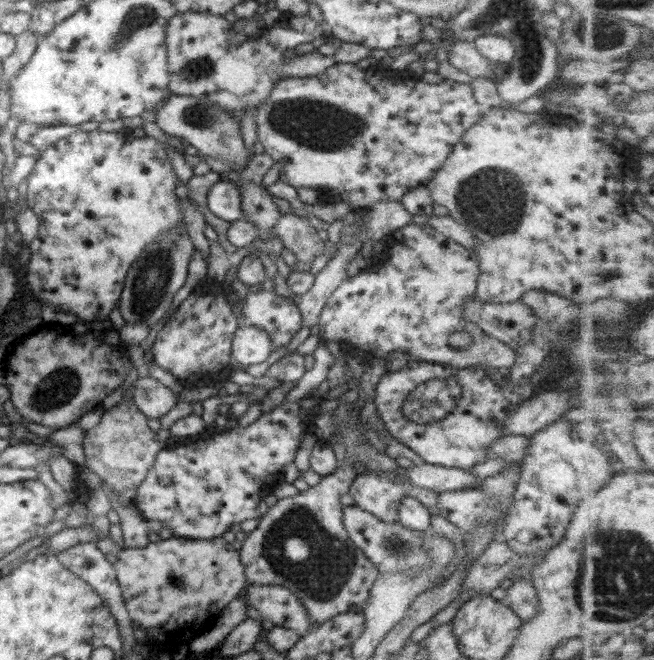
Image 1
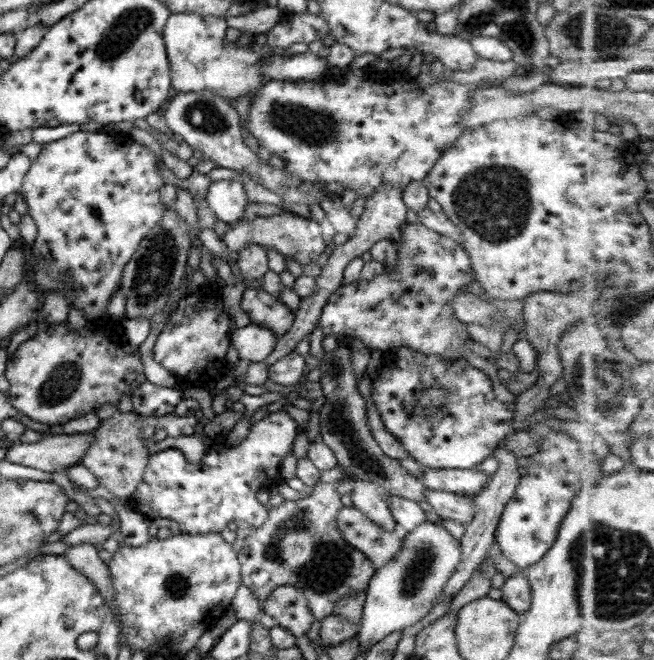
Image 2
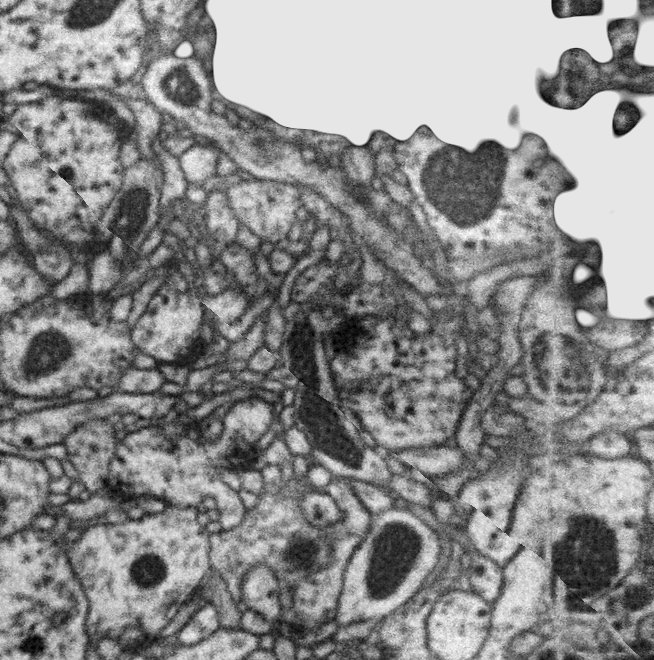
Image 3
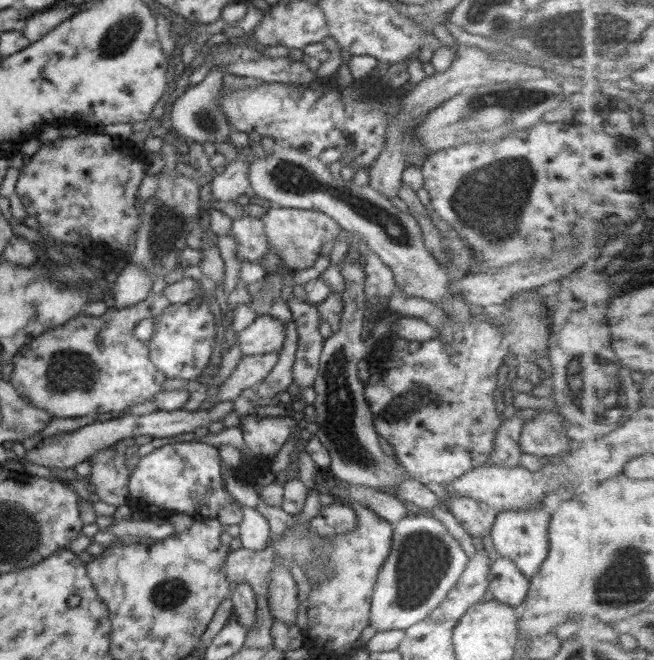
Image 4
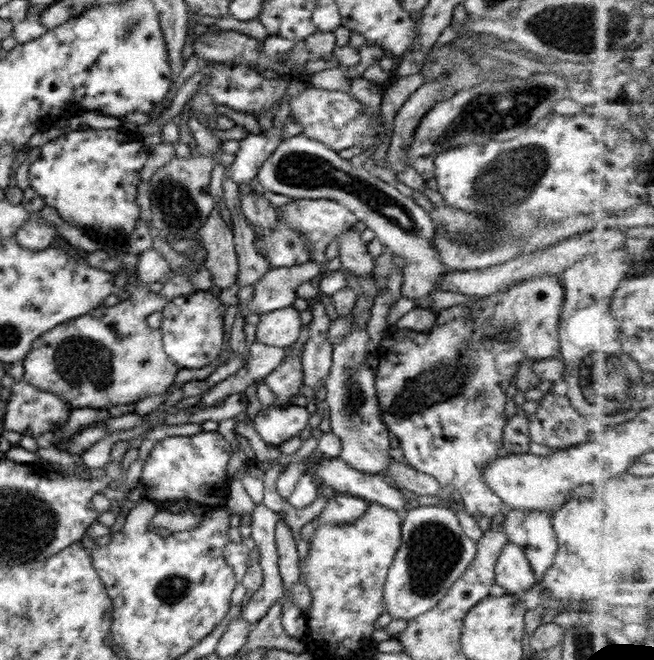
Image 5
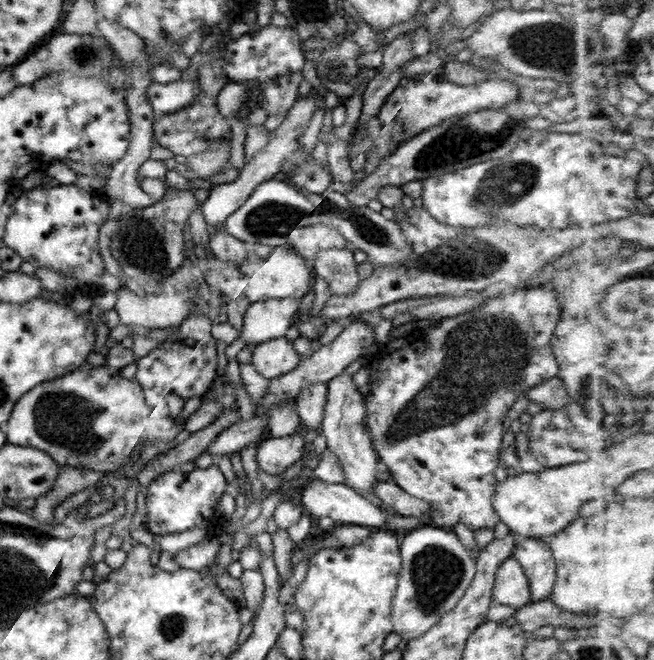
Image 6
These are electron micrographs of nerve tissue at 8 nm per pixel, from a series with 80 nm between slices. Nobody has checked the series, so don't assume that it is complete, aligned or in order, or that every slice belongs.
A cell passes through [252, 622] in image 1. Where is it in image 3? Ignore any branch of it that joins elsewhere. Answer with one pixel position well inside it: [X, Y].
[205, 621]

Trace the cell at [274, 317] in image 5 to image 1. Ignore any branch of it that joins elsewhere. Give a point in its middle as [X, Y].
[250, 347]

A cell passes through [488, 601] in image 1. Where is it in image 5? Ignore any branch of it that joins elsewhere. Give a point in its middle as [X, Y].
[491, 633]

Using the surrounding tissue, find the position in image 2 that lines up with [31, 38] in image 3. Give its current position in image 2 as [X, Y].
[55, 74]

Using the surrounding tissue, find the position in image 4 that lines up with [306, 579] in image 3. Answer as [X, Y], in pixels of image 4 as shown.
[333, 592]

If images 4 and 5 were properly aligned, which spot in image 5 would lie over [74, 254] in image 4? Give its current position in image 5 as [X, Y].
[86, 245]

